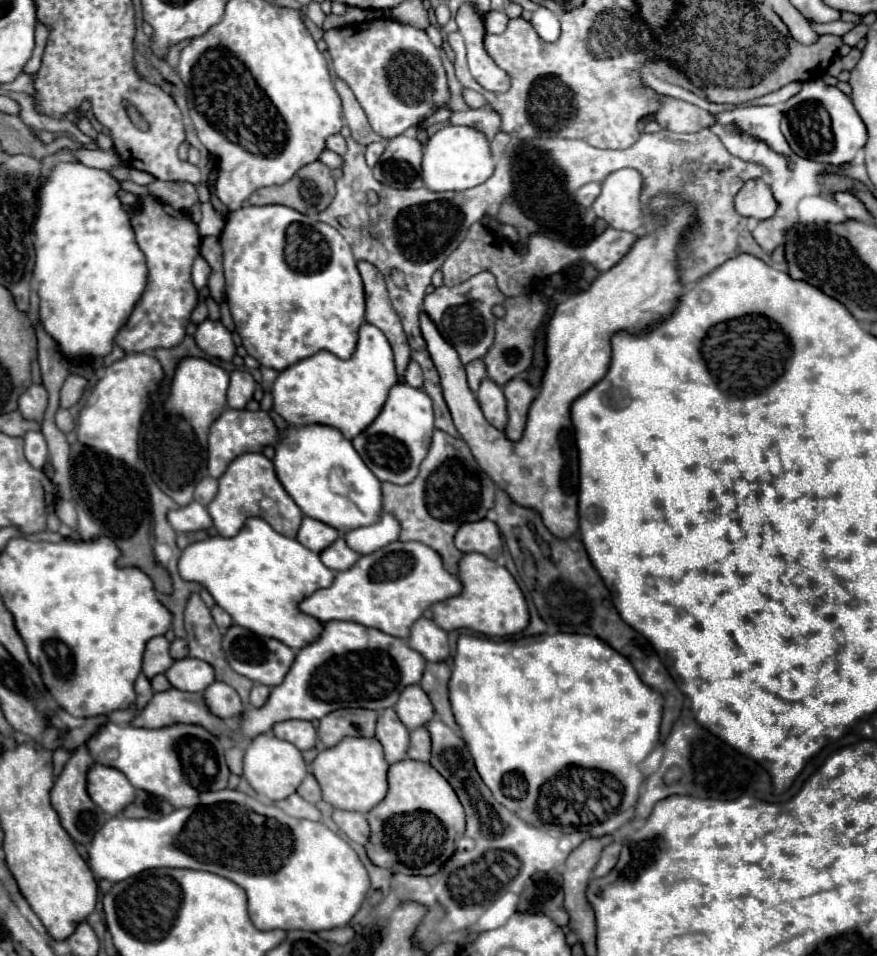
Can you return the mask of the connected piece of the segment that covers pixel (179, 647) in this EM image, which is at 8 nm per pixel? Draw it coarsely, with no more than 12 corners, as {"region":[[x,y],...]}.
{"region":[[184,640],[170,644],[170,656],[174,660],[188,656],[188,644]]}

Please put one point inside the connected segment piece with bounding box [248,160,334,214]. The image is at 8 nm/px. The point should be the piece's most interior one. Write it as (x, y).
(312, 189)

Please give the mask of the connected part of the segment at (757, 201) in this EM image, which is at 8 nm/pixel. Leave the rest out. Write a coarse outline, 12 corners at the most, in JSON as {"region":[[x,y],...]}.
{"region":[[762,178],[746,182],[736,194],[738,214],[766,220],[776,200]]}

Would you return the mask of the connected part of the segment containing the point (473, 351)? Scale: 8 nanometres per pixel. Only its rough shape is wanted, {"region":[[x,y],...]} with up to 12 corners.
{"region":[[490,272],[440,286],[424,312],[460,362],[494,340],[492,306],[504,294]]}

